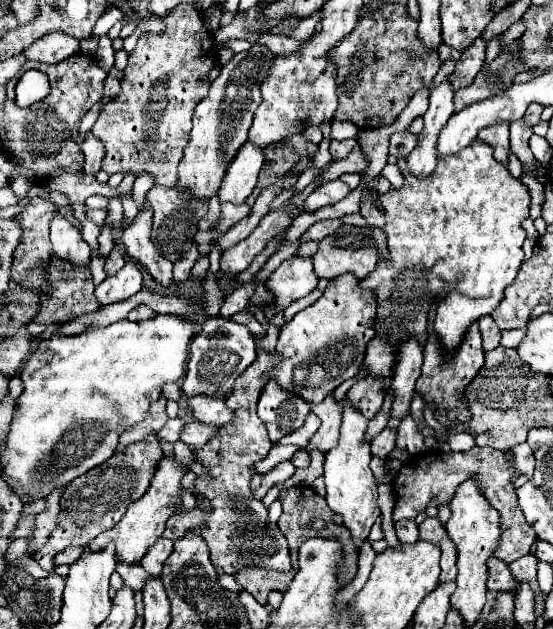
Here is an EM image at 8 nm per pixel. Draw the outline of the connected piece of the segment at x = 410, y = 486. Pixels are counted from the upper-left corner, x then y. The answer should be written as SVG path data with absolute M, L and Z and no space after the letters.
M521 443L517 447L511 449L513 453L513 463L505 461L505 453L503 451L495 451L489 447L473 447L469 451L463 453L423 453L417 455L415 459L411 459L409 463L405 463L399 471L399 475L393 481L393 489L395 489L395 511L393 511L393 521L401 521L401 519L415 519L419 513L423 513L427 509L427 505L437 499L437 505L449 503L457 491L457 487L475 477L479 483L479 489L483 491L483 495L489 495L489 503L499 511L501 519L501 537L499 537L499 545L493 551L493 557L505 561L507 565L517 561L519 557L527 555L531 545L535 543L537 535L535 531L531 531L519 503L517 503L517 495L513 489L513 477L515 473L521 475L533 475L535 469L535 457L533 451L527 443Z

